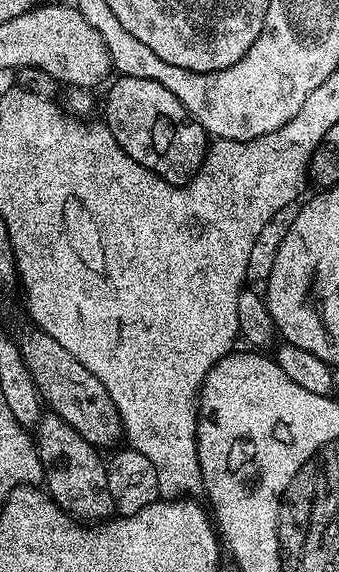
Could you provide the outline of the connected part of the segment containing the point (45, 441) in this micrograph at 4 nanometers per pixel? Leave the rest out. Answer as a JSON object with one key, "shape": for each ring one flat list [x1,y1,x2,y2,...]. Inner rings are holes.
{"shape":[[54,415,40,417,33,440,43,465,42,484,70,517,80,523,102,523,115,513,113,495,109,495,107,486,107,467,104,458,99,458,100,450]]}

